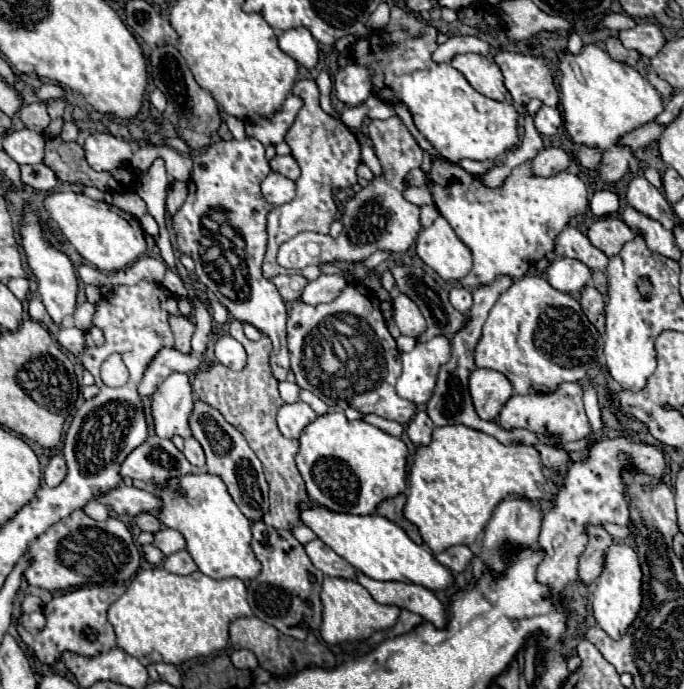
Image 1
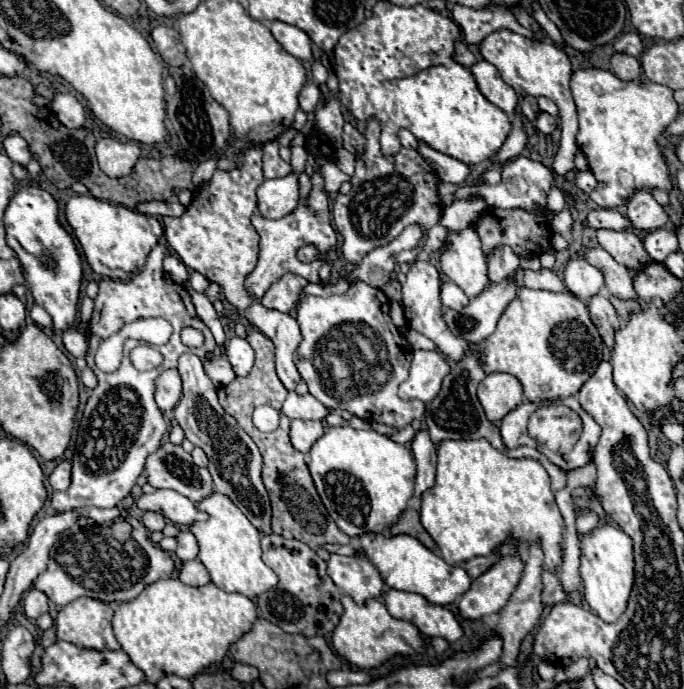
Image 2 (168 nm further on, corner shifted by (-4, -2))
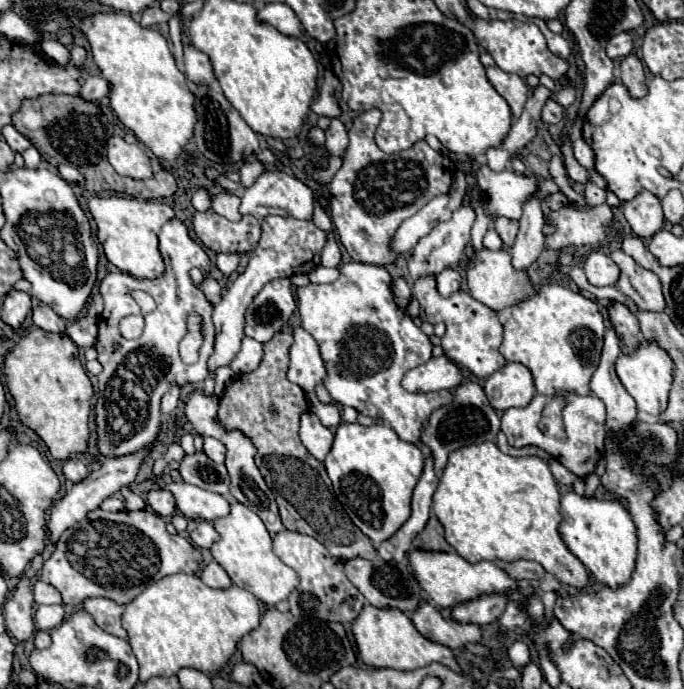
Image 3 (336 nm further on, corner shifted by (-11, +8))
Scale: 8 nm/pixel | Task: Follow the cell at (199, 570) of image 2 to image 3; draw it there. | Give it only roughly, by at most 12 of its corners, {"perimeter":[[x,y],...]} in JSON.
{"perimeter":[[215,560],[201,570],[211,588],[227,588],[231,578]]}

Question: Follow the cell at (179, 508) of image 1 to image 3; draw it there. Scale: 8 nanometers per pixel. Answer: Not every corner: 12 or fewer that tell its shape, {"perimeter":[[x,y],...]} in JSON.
{"perimeter":[[231,500],[211,556],[267,606],[297,574],[273,554],[255,512]]}

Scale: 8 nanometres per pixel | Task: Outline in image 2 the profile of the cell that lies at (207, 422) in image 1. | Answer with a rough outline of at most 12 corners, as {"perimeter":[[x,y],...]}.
{"perimeter":[[180,356],[174,418],[212,462],[214,490],[262,534],[270,500],[254,440],[218,404],[198,356]]}

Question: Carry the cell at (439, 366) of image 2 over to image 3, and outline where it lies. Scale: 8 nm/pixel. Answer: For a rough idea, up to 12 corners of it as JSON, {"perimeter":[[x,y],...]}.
{"perimeter":[[447,356],[409,370],[407,392],[453,390],[461,370]]}

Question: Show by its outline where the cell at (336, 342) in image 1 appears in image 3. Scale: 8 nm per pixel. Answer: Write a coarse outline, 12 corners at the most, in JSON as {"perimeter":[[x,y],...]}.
{"perimeter":[[385,266],[297,288],[337,404],[417,442],[451,394],[401,378],[433,344]]}

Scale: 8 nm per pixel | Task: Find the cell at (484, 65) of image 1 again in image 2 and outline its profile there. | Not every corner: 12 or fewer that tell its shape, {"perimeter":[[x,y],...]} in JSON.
{"perimeter":[[480,60],[472,70],[476,84],[508,116],[518,94],[492,64]]}

